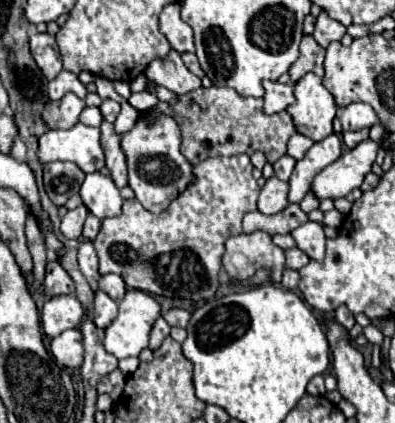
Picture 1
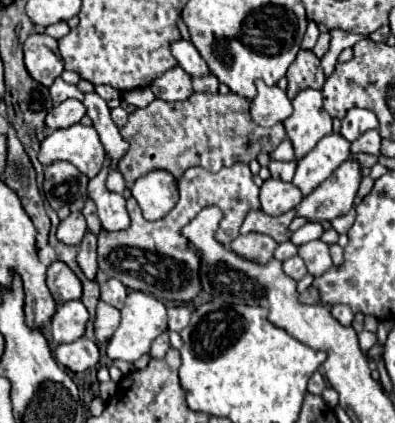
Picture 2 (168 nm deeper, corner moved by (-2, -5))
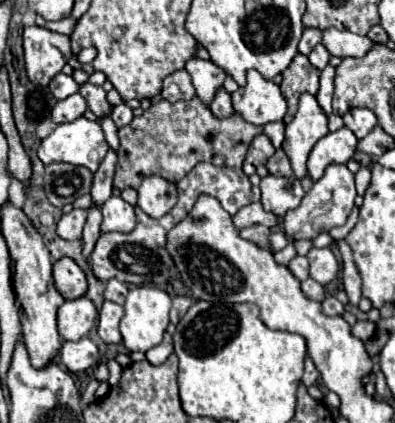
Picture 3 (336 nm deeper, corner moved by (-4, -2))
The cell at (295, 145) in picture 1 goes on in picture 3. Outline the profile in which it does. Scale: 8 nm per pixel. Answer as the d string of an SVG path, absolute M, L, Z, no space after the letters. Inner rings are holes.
M270 122L264 126L264 134L272 140L274 148L280 148L284 142L284 122Z

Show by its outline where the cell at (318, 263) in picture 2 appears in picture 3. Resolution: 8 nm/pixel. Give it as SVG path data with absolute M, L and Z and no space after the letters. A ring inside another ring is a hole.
M312 248L308 260L310 260L310 278L320 282L322 286L330 284L338 276L340 262L336 260L330 248Z

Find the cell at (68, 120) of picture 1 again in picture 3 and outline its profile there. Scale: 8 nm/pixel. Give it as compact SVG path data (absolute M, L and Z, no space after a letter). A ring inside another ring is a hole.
M72 94L60 102L56 102L56 106L52 108L52 120L56 124L60 122L74 122L76 118L80 118L86 110L86 100L80 94Z

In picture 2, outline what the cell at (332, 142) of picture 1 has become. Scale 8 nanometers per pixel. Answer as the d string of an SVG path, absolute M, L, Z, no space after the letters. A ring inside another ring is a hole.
M330 133L326 137L322 137L318 141L318 145L298 161L298 167L296 167L296 175L292 179L292 183L302 191L302 195L310 195L324 179L328 179L346 159L350 159L350 143L340 135L340 133Z

